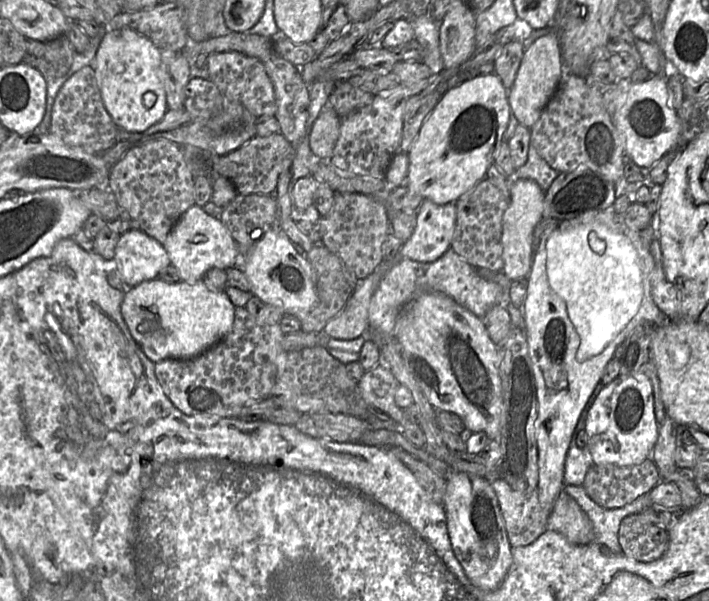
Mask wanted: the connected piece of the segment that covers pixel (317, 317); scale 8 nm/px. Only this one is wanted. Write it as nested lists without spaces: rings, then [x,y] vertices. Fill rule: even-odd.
[[[323,243],[315,244],[307,253],[307,258],[316,275],[318,297],[315,305],[307,313],[295,313],[293,316],[299,319],[303,331],[323,333],[326,324],[345,307],[359,279]]]

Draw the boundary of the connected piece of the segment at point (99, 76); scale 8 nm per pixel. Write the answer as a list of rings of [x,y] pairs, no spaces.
[[[108,22],[108,32],[103,37],[101,44],[97,50],[96,58],[94,61],[94,70],[96,73],[96,79],[98,83],[98,87],[101,91],[101,96],[103,103],[111,115],[113,122],[120,129],[123,129],[128,132],[144,132],[152,125],[159,122],[165,115],[168,110],[166,91],[164,86],[164,72],[160,69],[161,65],[161,50],[146,36],[137,33],[136,31],[130,28],[122,28],[122,29],[109,29]]]

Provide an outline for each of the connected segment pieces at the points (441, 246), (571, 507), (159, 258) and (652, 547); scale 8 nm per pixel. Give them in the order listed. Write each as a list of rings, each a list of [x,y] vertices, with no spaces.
[[[423,200],[416,211],[416,226],[400,254],[418,262],[437,260],[451,247],[456,216],[455,202],[436,204]]]
[[[563,490],[558,495],[548,518],[548,528],[562,534],[569,542],[586,545],[594,540],[594,528],[576,500]]]
[[[132,229],[120,235],[114,262],[122,279],[131,287],[158,278],[159,272],[171,264],[164,244],[142,230]]]
[[[649,507],[625,517],[619,527],[621,553],[636,561],[650,563],[661,558],[669,545],[669,528],[665,528]]]

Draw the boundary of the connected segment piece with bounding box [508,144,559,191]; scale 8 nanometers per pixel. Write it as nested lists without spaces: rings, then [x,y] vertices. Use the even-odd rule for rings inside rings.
[[[530,144],[526,163],[515,169],[508,178],[510,182],[514,182],[517,179],[533,180],[542,190],[546,191],[558,175],[559,172],[551,168],[540,156],[534,145]]]

